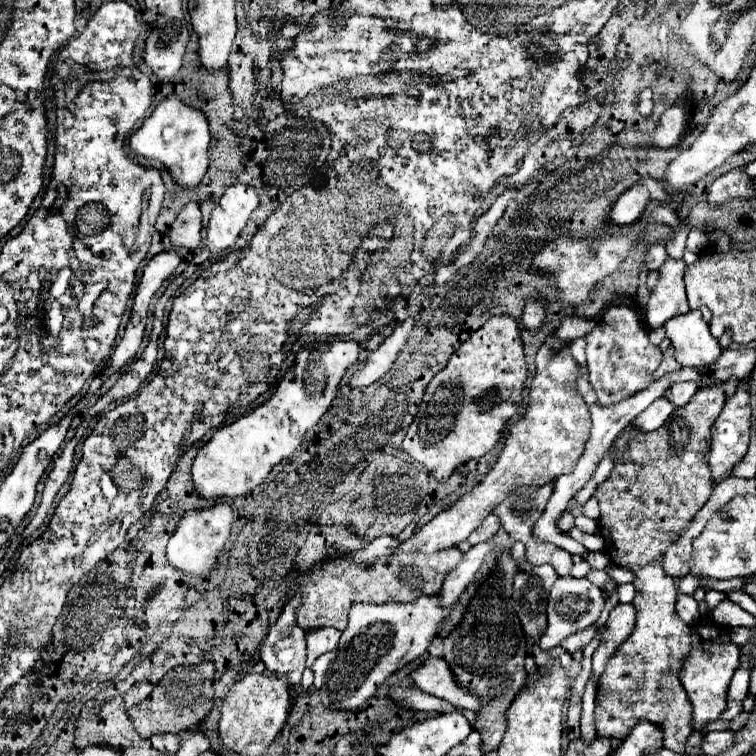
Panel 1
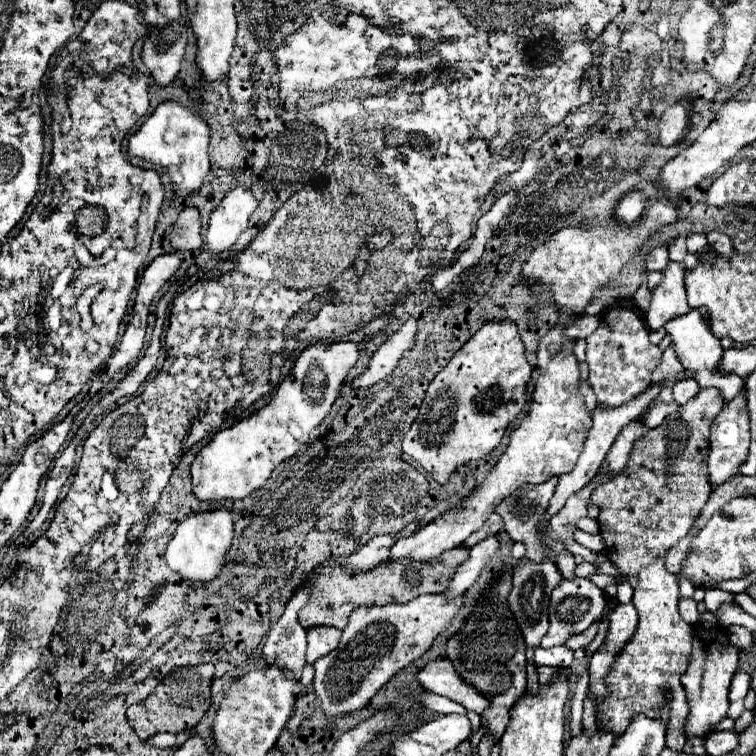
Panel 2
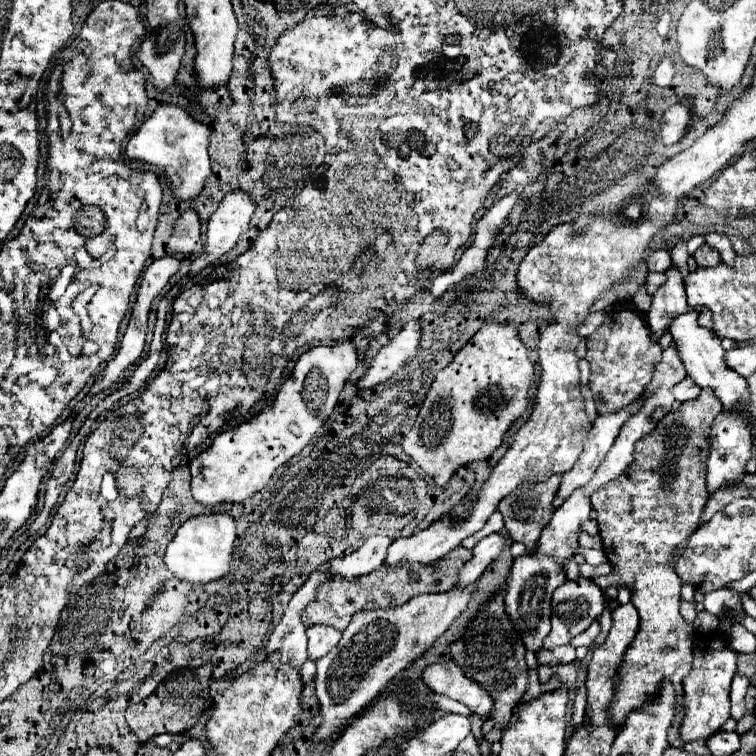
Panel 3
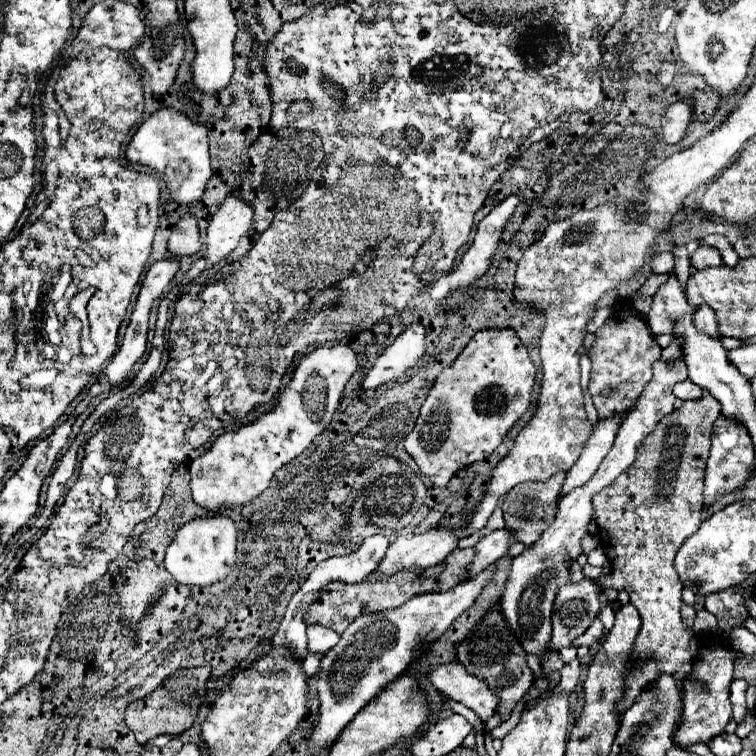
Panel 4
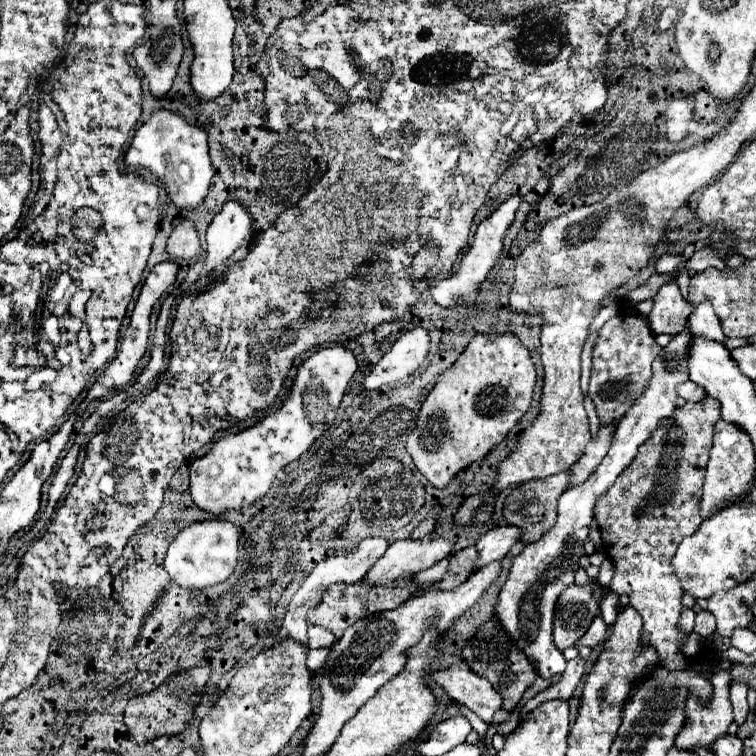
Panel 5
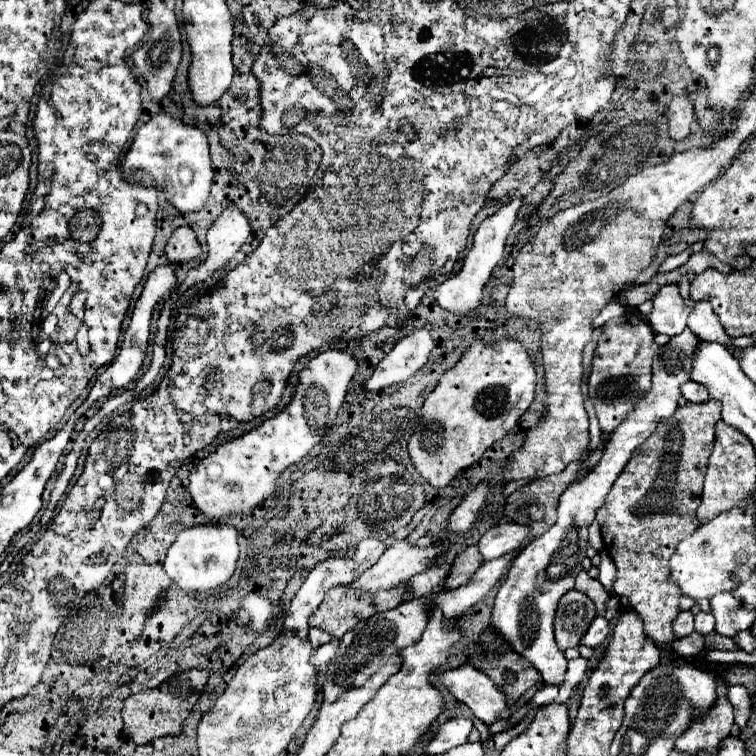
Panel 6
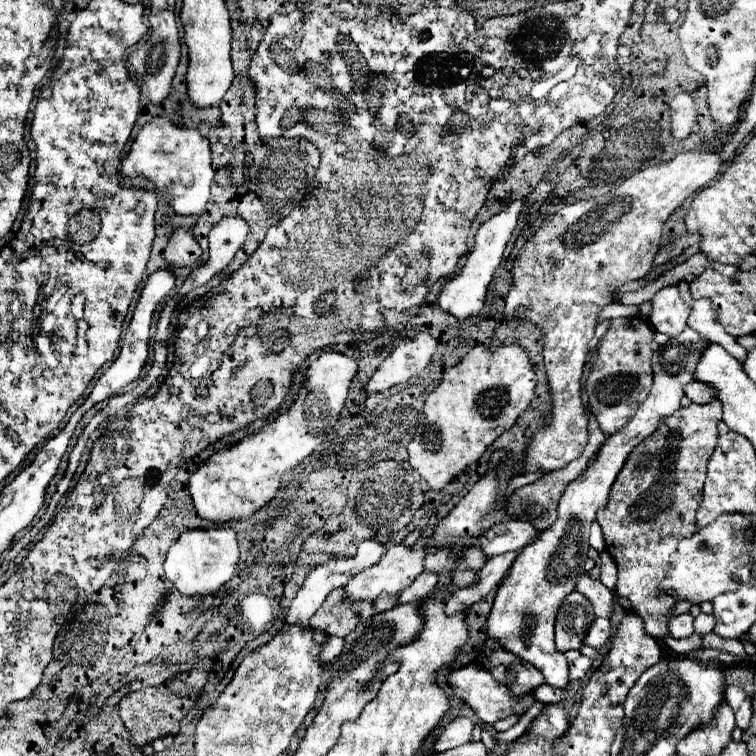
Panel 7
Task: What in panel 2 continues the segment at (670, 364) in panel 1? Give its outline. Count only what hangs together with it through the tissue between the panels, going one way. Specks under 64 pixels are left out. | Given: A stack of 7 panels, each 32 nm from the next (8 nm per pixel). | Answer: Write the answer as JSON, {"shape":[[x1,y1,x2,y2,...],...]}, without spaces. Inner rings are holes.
{"shape":[[668,346,662,354,662,362,658,364,658,368,654,370,652,374,652,386,658,386,662,384,662,390,660,394,652,400,652,404,656,402,666,402,666,404,672,404,674,398,672,398,672,386,676,382,680,382,684,378,684,368,680,364,680,360,676,358,676,352,672,346]]}

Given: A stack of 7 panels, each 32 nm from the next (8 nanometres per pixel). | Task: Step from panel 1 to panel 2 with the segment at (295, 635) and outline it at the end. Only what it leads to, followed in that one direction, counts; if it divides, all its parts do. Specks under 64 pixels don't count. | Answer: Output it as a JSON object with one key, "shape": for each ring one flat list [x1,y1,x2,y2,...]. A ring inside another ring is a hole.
{"shape":[[312,584,300,586,290,602,282,618,272,626,266,644,262,648,268,664,278,664,280,668,290,668,296,678,300,678,302,668,306,664,306,630,298,622,298,612,306,606,312,594]]}

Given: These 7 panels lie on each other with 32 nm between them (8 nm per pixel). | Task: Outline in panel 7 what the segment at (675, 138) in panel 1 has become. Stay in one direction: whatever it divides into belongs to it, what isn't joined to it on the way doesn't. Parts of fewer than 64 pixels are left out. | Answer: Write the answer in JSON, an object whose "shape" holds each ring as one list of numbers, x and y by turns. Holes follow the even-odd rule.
{"shape":[[682,92,672,100,672,134,682,140,692,132,692,126,698,122,698,104,690,92]]}

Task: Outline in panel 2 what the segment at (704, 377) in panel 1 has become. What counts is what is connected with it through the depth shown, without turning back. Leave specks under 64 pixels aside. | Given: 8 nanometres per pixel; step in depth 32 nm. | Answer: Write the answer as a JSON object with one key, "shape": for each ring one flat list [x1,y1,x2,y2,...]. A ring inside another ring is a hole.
{"shape":[[692,310,688,314,682,314,678,318,674,318,672,322,666,324,666,332,672,336,672,344,674,344,674,350,676,350,676,356,678,360,684,364,684,368,688,372,692,372,694,380,698,382,698,386,712,386,720,392,724,404,732,402,738,394,746,394,746,380,728,372,728,374,722,374,720,372,720,362,722,362,722,346,720,346,720,340,710,332,710,328,702,322,702,314,698,310]]}

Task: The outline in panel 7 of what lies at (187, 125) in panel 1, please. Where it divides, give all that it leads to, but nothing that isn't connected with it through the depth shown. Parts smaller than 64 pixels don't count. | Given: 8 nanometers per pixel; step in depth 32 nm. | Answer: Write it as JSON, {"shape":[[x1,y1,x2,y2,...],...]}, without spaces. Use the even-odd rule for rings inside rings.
{"shape":[[156,116,136,136,132,150,122,162,120,174,124,178,146,178,166,198,166,202,180,216,202,214,210,200,210,184,214,180,214,168,210,164,210,142,198,132,174,126,168,118]]}

